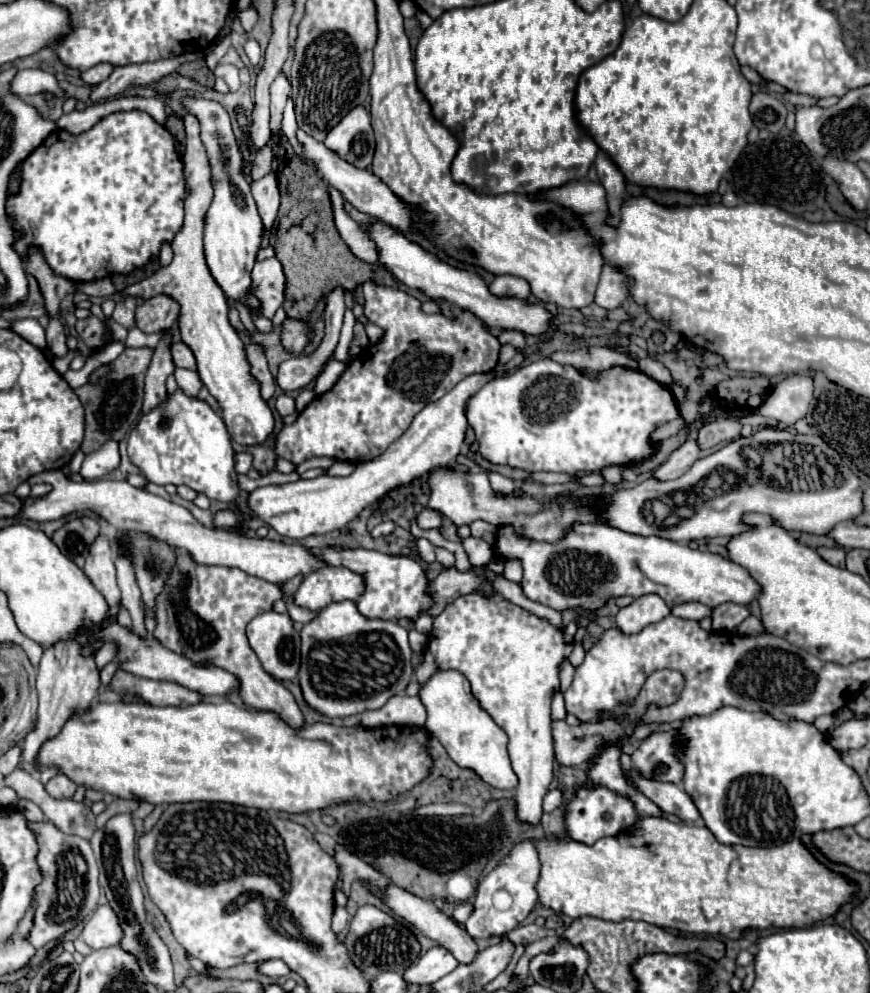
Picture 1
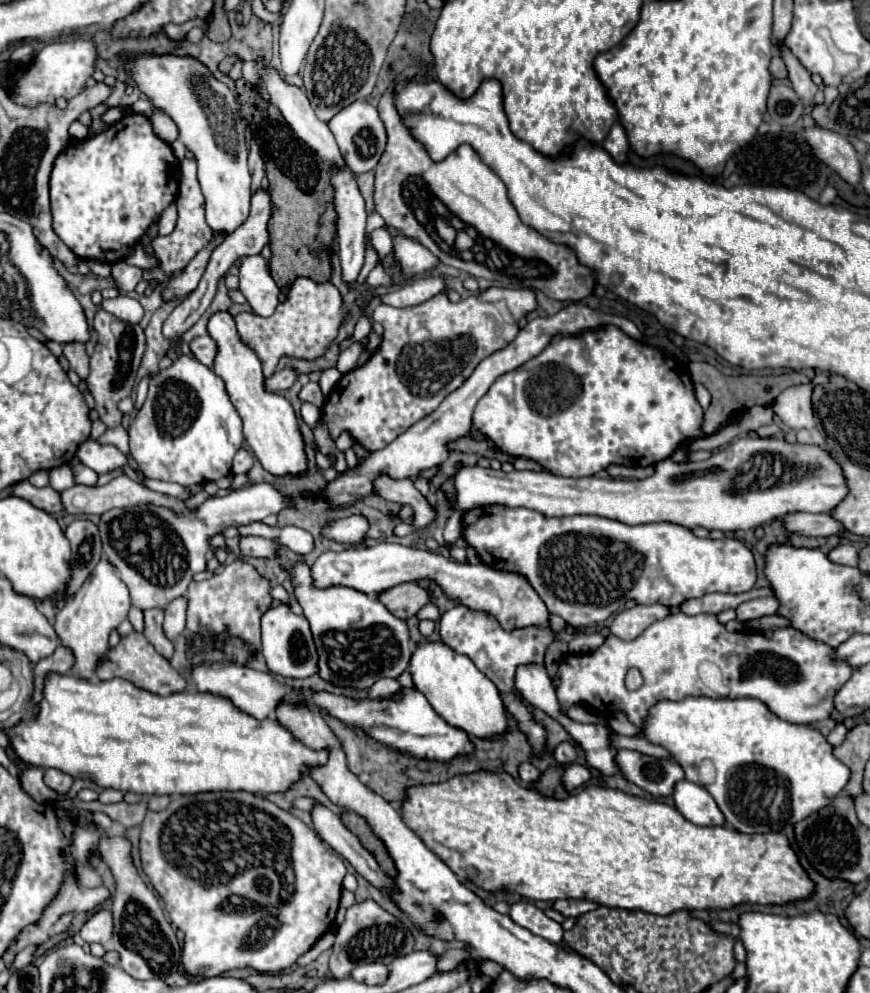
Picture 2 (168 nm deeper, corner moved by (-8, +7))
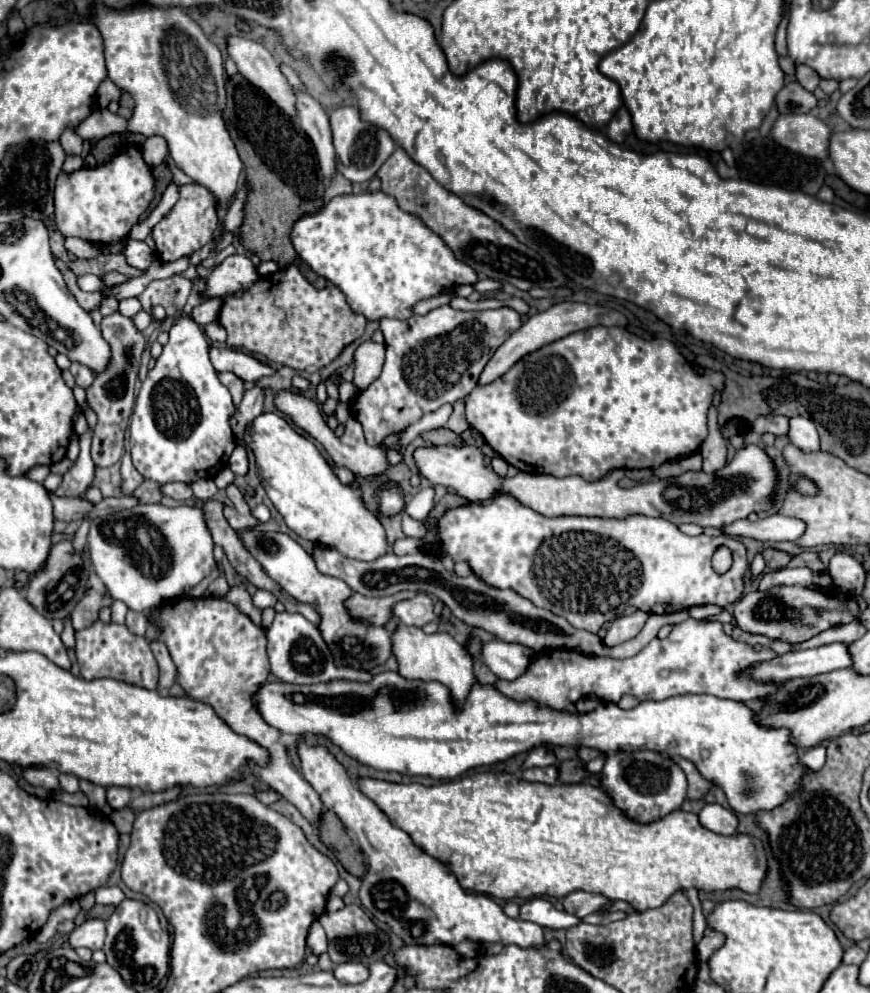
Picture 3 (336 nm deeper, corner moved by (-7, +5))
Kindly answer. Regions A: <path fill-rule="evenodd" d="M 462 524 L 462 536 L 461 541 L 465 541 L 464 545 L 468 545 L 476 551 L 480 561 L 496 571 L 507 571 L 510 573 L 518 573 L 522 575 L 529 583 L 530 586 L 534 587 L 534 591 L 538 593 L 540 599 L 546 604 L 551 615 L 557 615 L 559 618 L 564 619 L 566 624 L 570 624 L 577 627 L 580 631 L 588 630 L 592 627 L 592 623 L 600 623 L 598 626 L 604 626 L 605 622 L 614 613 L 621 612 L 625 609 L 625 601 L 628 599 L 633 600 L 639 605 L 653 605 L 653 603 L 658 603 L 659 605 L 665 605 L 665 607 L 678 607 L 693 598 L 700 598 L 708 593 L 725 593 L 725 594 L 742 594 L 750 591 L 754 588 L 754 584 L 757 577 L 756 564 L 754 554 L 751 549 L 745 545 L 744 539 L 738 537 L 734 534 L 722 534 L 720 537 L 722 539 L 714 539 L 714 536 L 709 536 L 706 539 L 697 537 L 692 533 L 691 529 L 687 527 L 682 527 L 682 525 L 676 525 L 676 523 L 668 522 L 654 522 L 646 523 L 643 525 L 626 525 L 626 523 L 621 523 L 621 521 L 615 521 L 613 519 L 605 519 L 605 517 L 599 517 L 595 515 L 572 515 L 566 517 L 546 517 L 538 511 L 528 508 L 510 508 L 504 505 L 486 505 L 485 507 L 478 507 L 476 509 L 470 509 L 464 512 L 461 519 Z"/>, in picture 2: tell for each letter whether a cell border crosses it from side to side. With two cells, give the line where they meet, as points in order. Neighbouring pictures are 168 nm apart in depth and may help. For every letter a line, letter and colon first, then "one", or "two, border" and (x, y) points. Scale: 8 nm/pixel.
A: one

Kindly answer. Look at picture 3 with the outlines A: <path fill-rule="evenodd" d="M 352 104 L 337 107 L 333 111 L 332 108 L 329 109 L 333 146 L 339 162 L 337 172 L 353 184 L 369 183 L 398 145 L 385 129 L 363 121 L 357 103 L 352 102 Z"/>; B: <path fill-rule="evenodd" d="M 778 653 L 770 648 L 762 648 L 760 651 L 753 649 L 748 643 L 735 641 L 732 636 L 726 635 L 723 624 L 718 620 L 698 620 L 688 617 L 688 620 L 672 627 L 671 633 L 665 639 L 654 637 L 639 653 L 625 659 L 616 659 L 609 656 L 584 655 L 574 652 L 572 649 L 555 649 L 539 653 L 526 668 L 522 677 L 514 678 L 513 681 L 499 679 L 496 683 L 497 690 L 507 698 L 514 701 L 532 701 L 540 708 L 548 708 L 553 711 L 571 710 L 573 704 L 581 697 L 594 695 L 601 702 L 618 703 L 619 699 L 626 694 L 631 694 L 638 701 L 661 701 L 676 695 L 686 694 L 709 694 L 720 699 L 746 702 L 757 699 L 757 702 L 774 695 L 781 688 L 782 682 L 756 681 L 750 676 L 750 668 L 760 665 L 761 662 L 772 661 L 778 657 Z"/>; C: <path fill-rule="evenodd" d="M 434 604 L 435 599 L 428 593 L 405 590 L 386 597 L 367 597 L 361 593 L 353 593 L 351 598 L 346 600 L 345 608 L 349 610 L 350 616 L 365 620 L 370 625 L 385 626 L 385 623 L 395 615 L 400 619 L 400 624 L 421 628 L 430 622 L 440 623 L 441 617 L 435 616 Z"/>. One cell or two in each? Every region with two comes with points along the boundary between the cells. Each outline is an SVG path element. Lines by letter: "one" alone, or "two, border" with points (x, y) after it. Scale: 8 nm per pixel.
A: one
B: one
C: two, border (416, 593), (410, 598), (396, 601), (392, 606), (394, 614)

